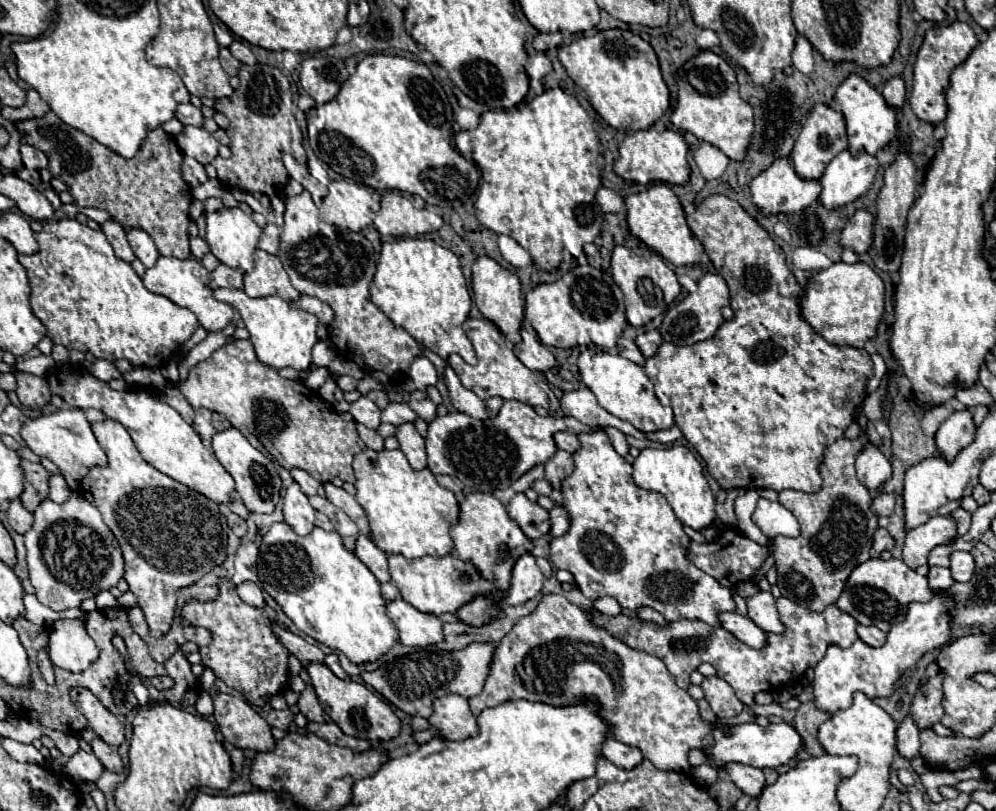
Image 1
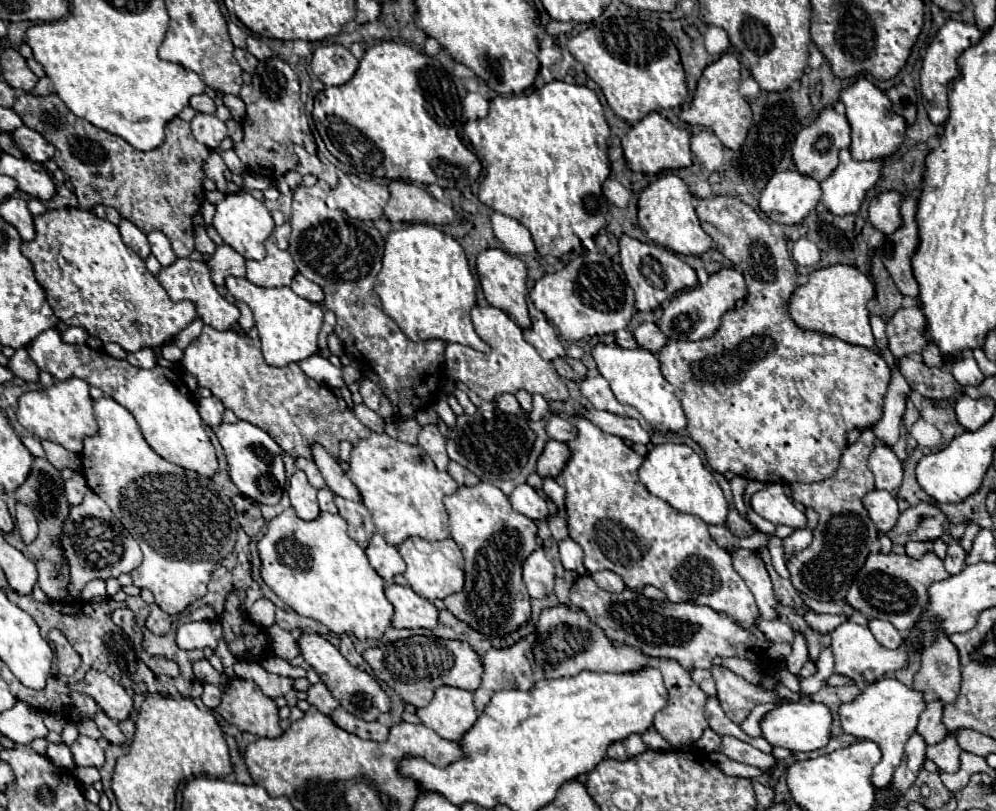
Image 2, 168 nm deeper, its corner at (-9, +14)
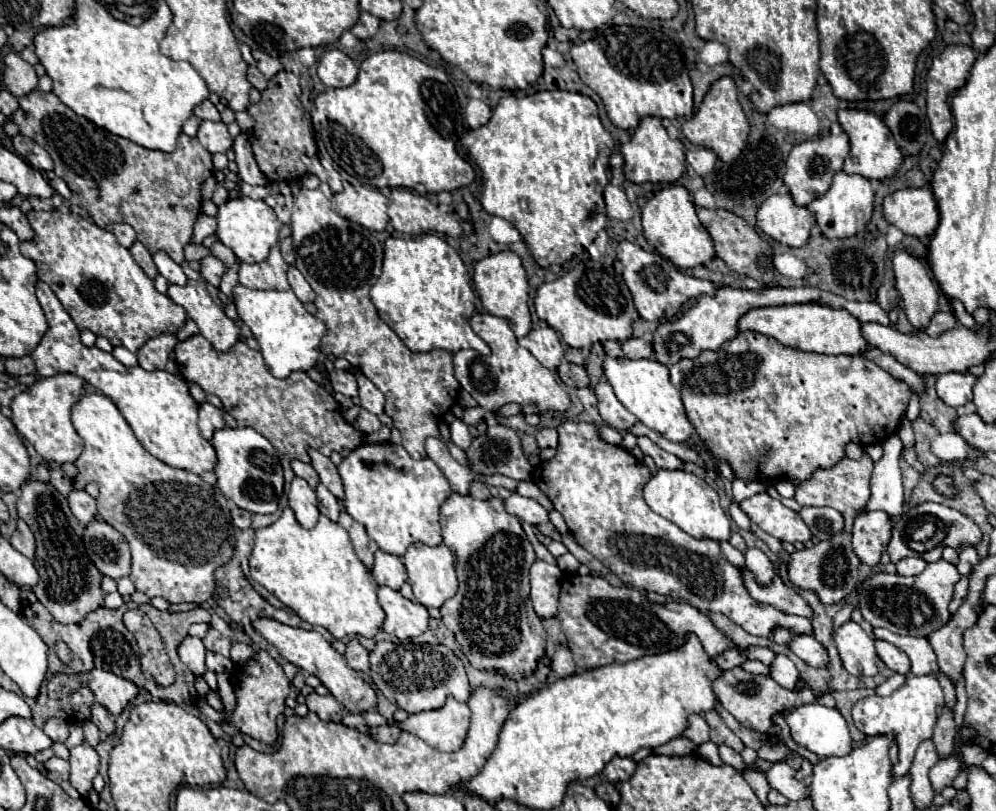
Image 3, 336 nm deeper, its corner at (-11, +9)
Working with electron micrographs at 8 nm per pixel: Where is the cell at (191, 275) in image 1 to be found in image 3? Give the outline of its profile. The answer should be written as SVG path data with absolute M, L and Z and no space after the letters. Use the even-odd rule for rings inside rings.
M189 280L185 286L171 284L167 296L185 308L187 316L197 324L199 332L213 346L213 350L229 352L239 340L239 328L211 300L209 292L205 290L205 282Z

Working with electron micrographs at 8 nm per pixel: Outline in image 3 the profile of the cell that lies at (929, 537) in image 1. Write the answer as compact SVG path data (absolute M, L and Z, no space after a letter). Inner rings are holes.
M903 558L895 564L897 574L901 574L901 576L917 576L925 570L925 566L927 564L921 558Z

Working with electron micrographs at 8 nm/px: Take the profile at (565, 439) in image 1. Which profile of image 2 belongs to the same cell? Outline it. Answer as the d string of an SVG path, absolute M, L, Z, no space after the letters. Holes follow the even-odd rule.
M551 415L551 419L547 421L547 433L551 439L571 441L571 437L575 437L575 427L567 419L559 415Z

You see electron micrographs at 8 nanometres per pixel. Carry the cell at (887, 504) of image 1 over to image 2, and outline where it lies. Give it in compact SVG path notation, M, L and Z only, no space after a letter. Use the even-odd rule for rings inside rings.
M883 489L867 493L867 497L863 497L863 505L871 513L871 519L881 533L887 533L899 519L899 507L895 497L891 497L891 493Z

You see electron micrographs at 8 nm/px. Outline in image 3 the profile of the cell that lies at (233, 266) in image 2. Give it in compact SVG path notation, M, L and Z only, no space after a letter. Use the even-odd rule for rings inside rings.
M205 256L201 262L201 276L205 278L205 282L213 284L213 286L219 286L221 282L221 276L225 274L225 266L221 260L217 260L215 256Z

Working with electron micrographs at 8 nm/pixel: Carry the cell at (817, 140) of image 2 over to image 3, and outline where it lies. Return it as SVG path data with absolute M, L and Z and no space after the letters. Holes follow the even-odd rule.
M845 132L841 134L829 134L825 138L805 140L797 146L793 146L789 158L787 158L787 170L783 176L785 186L789 188L789 194L797 206L807 206L813 198L819 198L825 194L831 186L833 174L837 174L843 168L843 160L849 156L849 138Z

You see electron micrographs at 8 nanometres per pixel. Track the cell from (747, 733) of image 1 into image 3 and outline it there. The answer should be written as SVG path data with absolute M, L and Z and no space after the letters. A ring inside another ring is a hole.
M819 702L805 704L791 710L785 720L791 728L793 740L821 758L845 756L855 746L847 722L837 708L827 708Z

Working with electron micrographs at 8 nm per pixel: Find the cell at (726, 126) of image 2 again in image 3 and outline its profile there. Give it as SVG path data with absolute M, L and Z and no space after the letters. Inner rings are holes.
M725 76L725 78L719 78L717 82L713 82L713 86L705 94L701 106L697 108L693 118L683 124L681 130L683 130L685 138L691 144L695 144L695 146L709 146L709 150L713 150L717 154L717 158L721 158L723 162L737 160L741 150L747 144L749 122L747 122L747 118L745 118L745 114L741 110L741 104L737 100L737 88L735 88L733 78Z

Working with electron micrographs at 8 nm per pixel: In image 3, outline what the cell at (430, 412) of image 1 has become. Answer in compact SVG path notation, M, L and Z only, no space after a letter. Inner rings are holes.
M455 418L449 428L451 428L451 440L453 440L453 444L457 444L461 450L467 450L469 442L471 442L471 434L467 430L467 424L463 420Z

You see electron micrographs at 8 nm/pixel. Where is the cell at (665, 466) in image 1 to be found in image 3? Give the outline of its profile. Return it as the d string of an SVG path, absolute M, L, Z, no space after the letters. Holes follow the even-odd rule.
M659 470L655 478L651 478L645 484L643 496L655 514L671 520L693 538L709 538L709 540L723 542L729 540L731 536L729 518L719 506L717 492L705 480L699 480L693 474L687 474L683 470Z

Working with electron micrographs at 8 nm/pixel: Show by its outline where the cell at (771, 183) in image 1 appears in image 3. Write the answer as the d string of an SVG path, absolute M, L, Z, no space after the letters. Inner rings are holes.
M775 194L757 210L757 228L783 246L805 246L813 224L813 214L807 208L797 208L789 194Z

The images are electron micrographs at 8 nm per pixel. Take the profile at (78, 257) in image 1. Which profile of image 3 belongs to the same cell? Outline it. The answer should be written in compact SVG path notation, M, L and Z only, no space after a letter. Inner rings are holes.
M31 210L27 218L35 236L21 244L21 254L35 262L37 278L51 286L51 290L55 292L55 296L69 312L79 330L91 330L95 336L105 336L113 346L125 346L127 350L137 352L147 340L163 332L173 334L185 324L187 320L185 310L155 290L153 280L147 278L147 274L139 268L129 250L117 242L113 232L103 230L77 214L61 210L51 212Z

